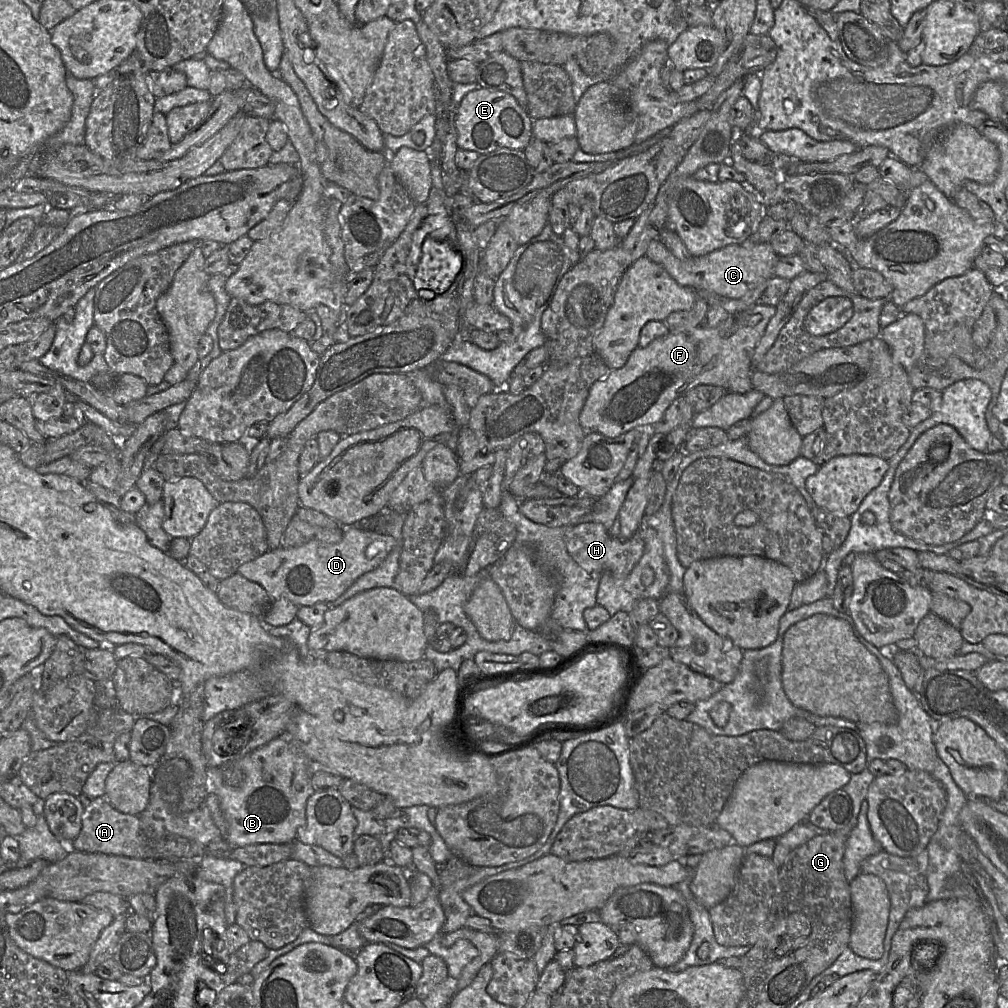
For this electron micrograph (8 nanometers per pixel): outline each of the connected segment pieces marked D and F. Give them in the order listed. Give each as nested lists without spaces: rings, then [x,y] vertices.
[[[362,526],[346,527],[342,540],[329,544],[311,540],[292,548],[279,547],[241,565],[237,573],[260,584],[273,600],[287,597],[298,607],[330,603],[342,595],[360,576],[377,568],[396,546],[388,535]]]
[[[769,305],[753,306],[751,313],[759,313],[762,319],[754,326],[736,326],[733,316],[713,328],[698,326],[690,331],[669,332],[656,338],[647,347],[637,347],[629,356],[627,363],[620,369],[610,370],[607,376],[596,381],[590,388],[589,395],[581,410],[579,421],[586,432],[599,432],[615,438],[638,426],[653,426],[664,415],[671,403],[698,385],[723,387],[726,392],[744,394],[753,389],[752,373],[755,370],[751,356],[762,338],[777,307]]]

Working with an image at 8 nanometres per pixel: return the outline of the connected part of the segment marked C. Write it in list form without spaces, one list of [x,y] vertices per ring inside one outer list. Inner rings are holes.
[[[661,239],[650,242],[646,255],[653,262],[663,266],[680,285],[695,291],[711,291],[718,295],[738,299],[750,290],[774,276],[774,267],[779,256],[770,243],[746,242],[729,245],[700,257],[679,260],[664,245]]]

